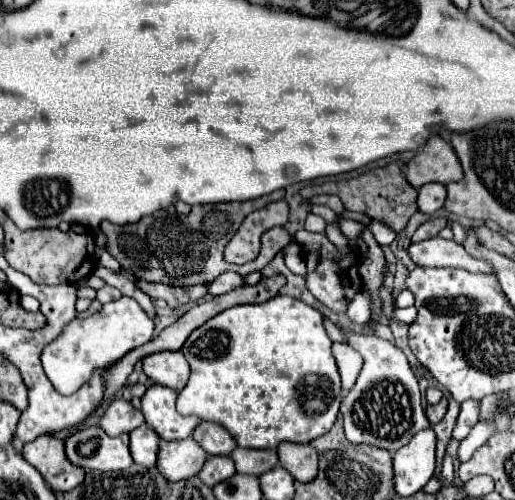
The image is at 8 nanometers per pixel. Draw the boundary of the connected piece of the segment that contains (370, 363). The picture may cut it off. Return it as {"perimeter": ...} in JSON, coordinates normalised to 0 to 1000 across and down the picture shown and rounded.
{"perimeter":[[[664,658],[672,686],[687,694],[707,714],[707,734],[691,758],[691,770],[672,786],[660,810],[668,830],[668,866],[683,886],[715,886],[757,906],[788,890],[812,862],[839,854],[816,810],[812,758],[788,718],[788,710],[765,686],[726,670],[691,666],[683,658]]]}

